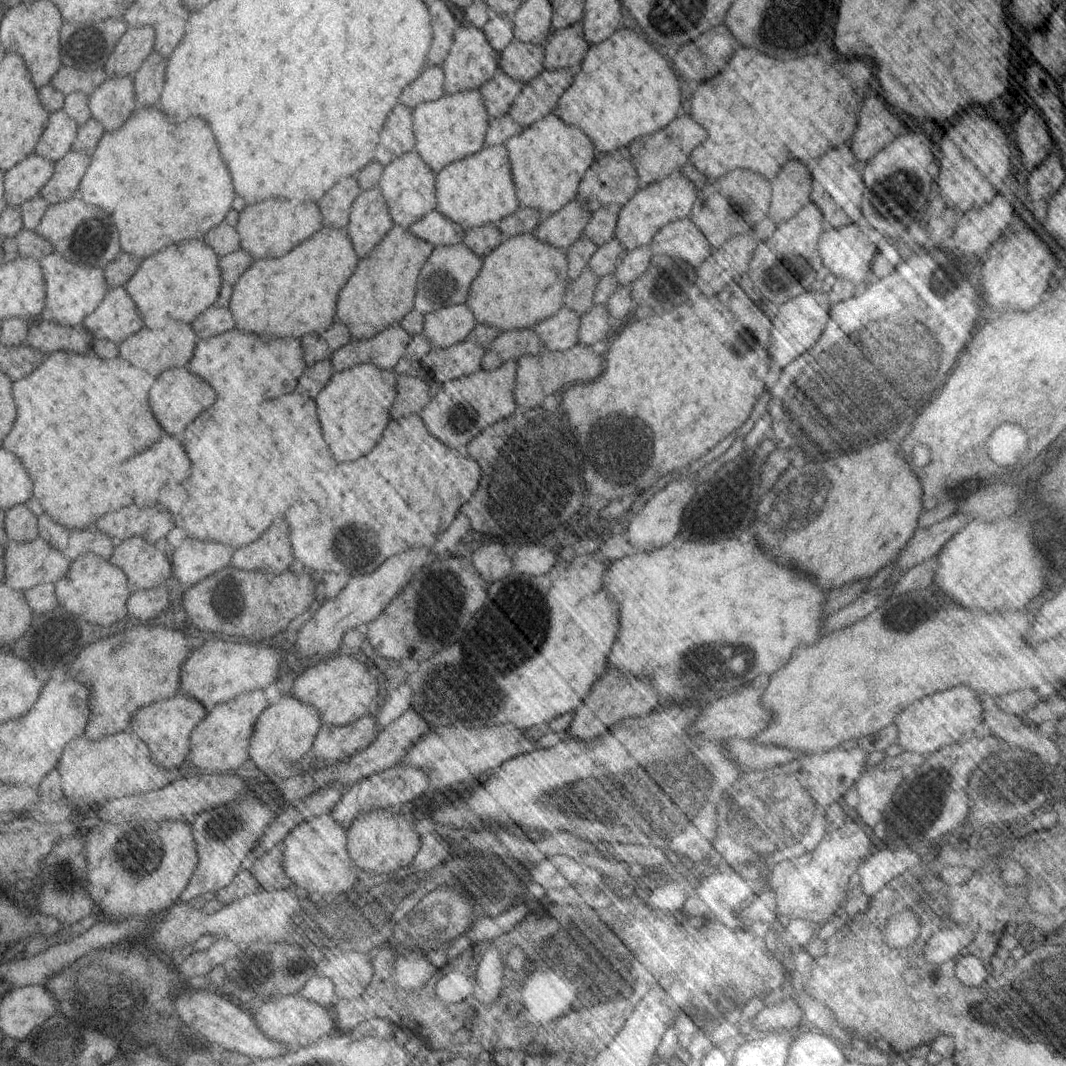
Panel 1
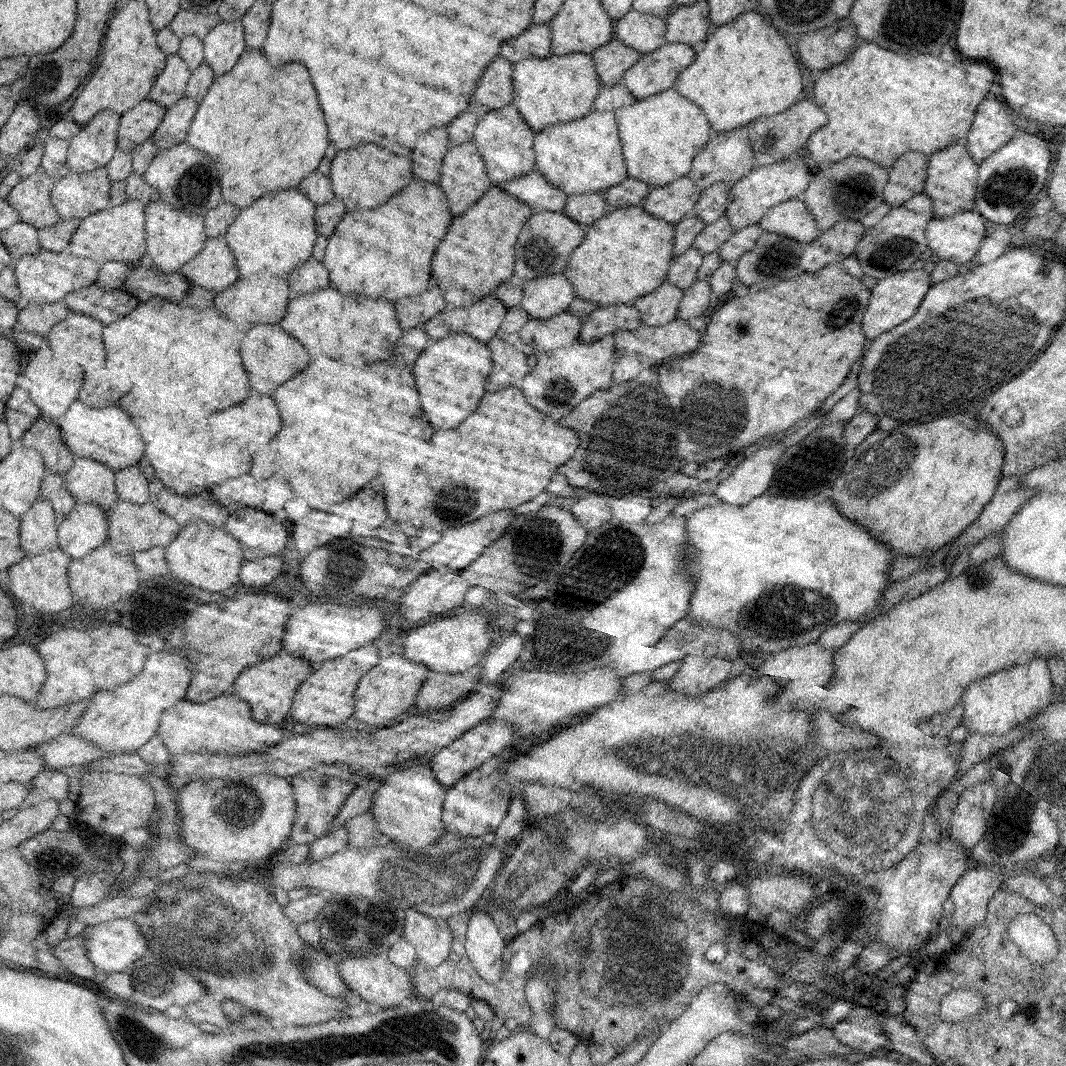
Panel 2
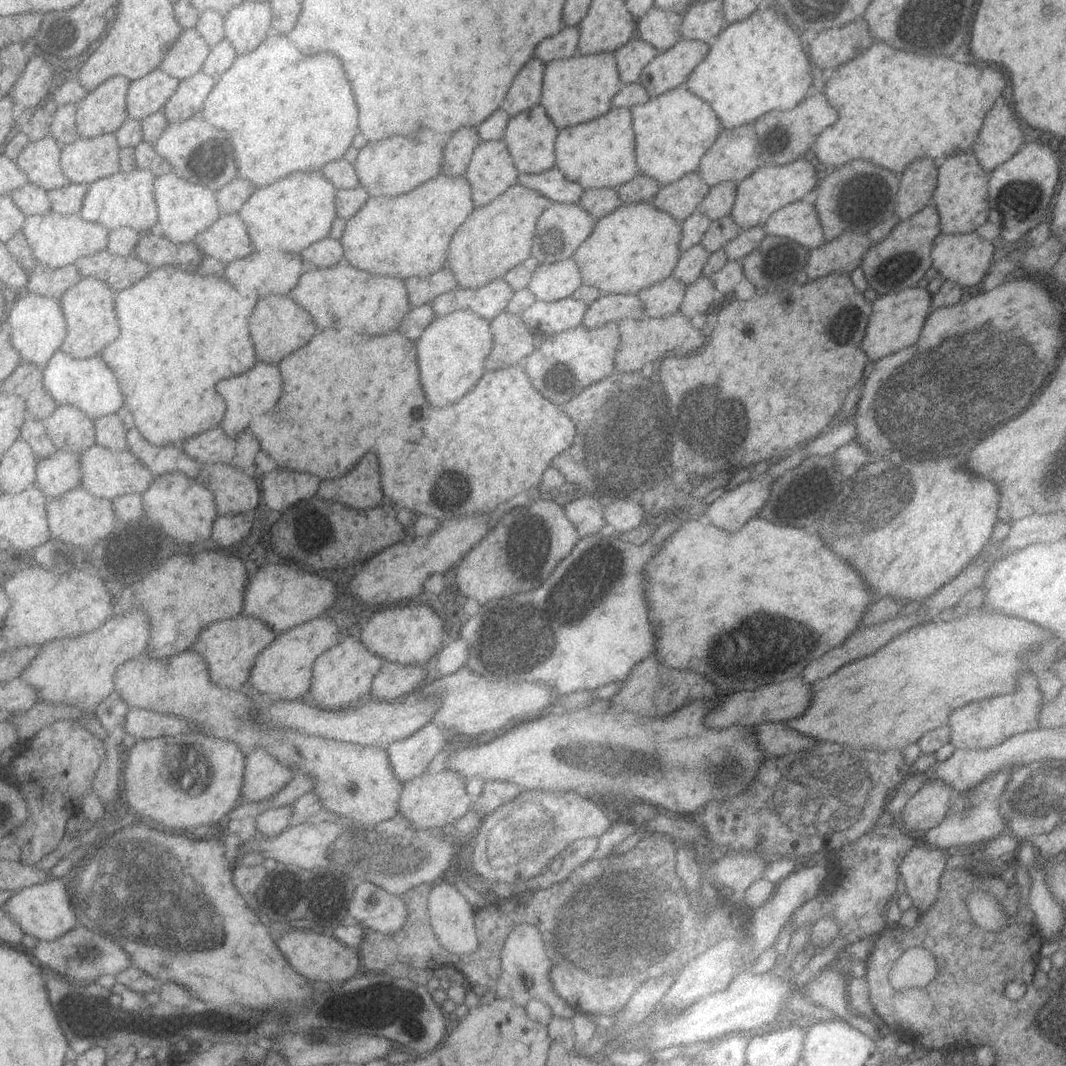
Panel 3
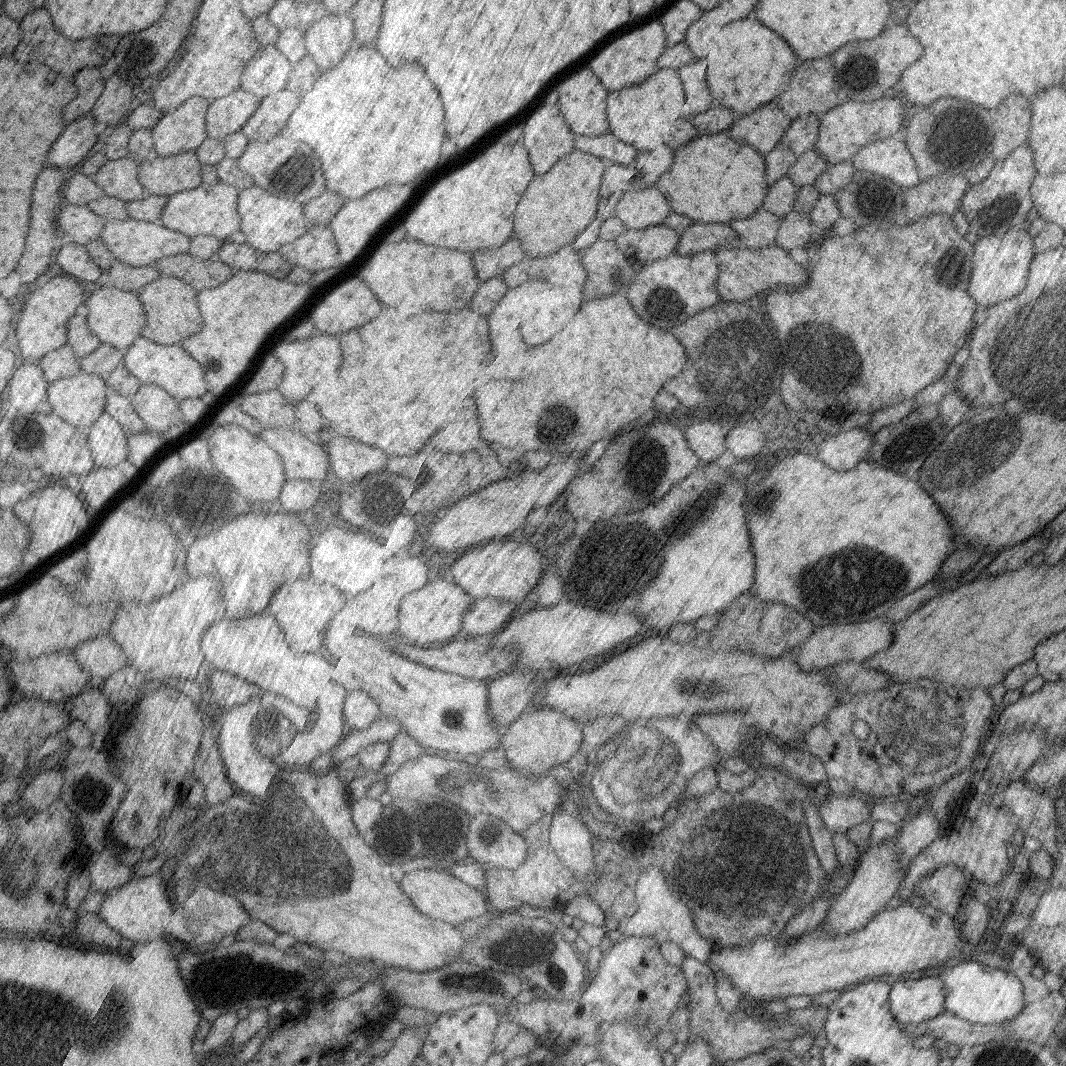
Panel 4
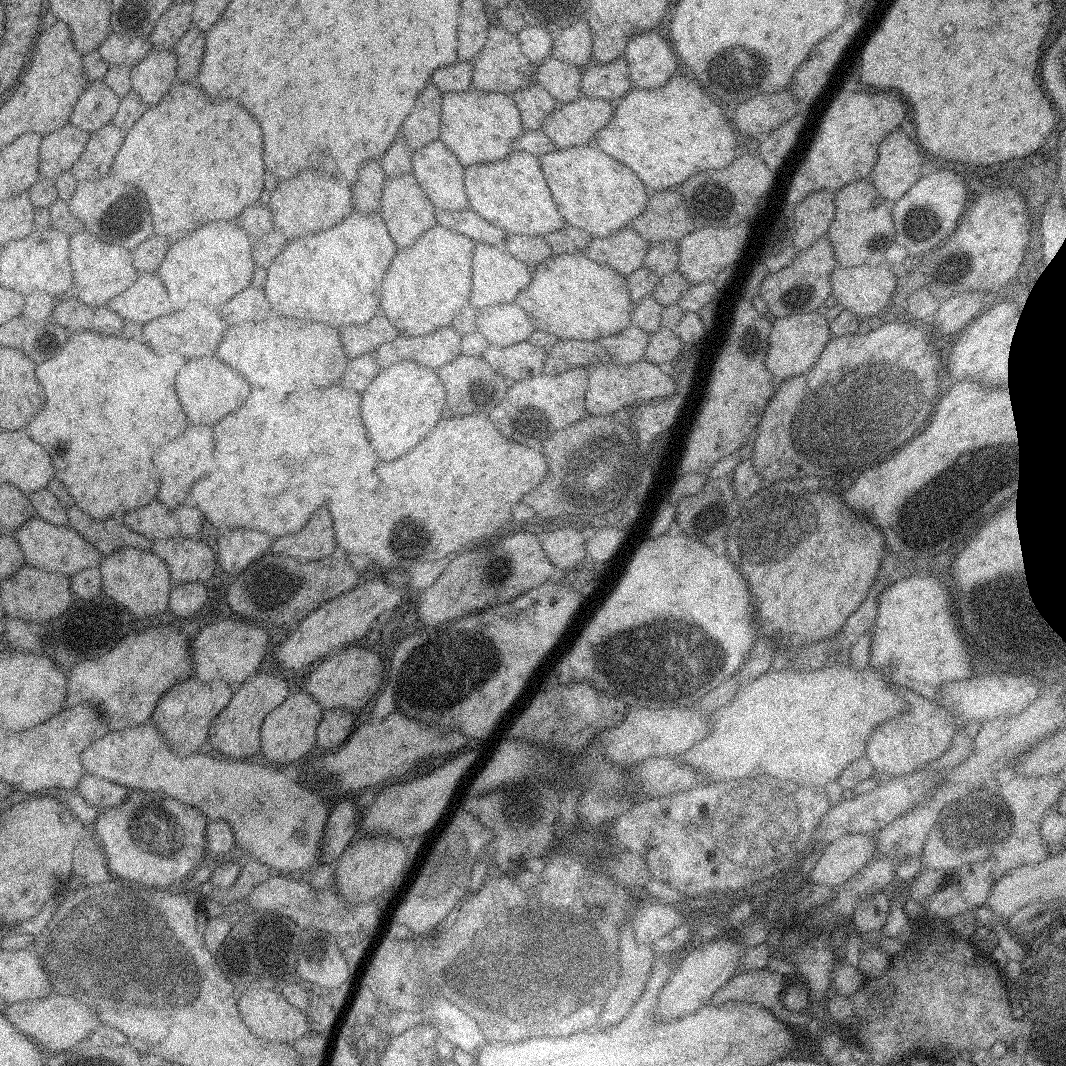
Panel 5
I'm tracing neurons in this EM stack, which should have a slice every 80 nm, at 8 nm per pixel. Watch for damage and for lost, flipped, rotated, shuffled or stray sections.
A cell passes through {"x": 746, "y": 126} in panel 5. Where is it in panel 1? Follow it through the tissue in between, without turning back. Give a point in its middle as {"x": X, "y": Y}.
{"x": 701, "y": 59}

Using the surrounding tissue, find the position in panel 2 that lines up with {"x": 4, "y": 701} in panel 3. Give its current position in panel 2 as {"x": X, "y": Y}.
{"x": 45, "y": 758}

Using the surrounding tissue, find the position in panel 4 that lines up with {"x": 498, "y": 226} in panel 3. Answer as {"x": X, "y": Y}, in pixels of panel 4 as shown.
{"x": 561, "y": 188}

